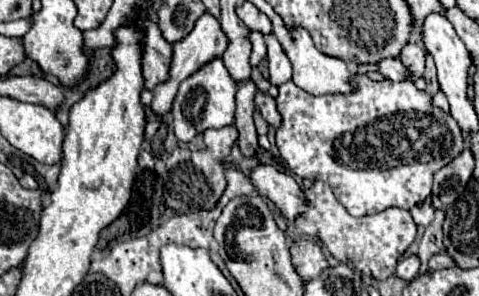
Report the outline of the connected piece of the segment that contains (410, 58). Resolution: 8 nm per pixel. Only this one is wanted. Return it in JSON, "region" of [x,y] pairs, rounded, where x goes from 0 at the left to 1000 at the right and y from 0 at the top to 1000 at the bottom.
{"region":[[[864,139],[843,152],[843,166],[835,172],[831,199],[856,233],[856,260],[860,267],[881,260],[881,247],[885,247],[885,186],[889,186],[889,172],[881,166],[881,152],[873,152]]]}

